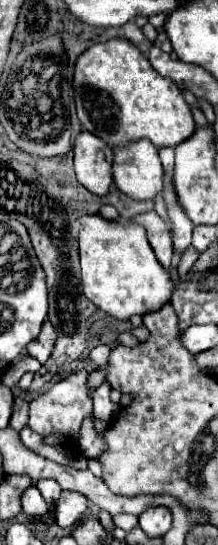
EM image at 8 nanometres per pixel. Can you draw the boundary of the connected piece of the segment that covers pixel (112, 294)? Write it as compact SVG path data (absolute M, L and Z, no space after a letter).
M83 215L79 249L83 293L95 307L105 311L105 315L127 321L133 315L143 317L147 313L155 313L171 301L171 293L175 289L173 277L157 261L141 225L135 225L131 221L115 223L103 219L101 215Z

